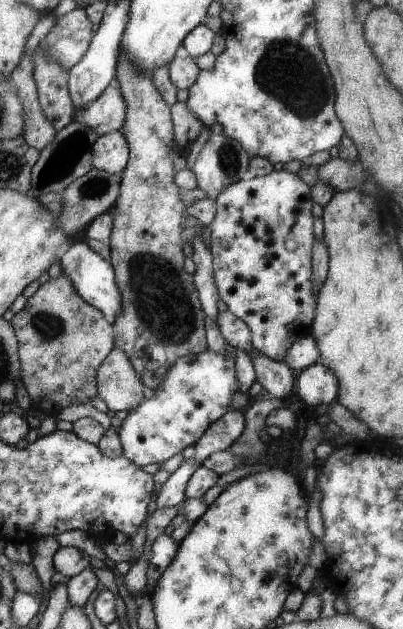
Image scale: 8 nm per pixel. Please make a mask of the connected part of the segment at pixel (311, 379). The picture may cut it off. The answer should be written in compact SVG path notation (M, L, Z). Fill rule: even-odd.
M317 362L294 377L294 387L298 401L304 406L328 405L336 399L334 374Z

